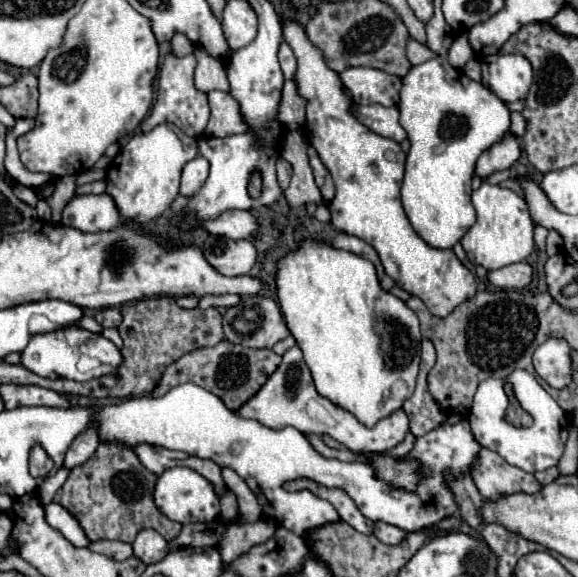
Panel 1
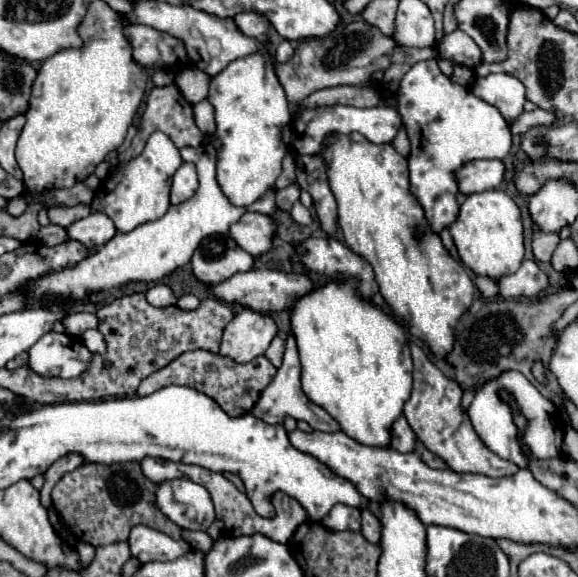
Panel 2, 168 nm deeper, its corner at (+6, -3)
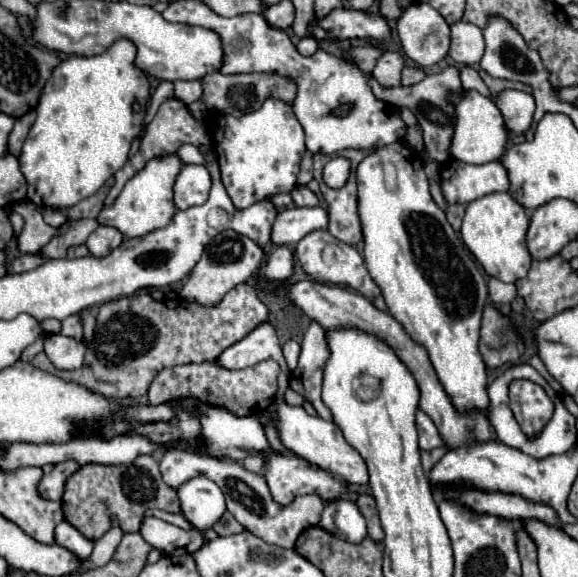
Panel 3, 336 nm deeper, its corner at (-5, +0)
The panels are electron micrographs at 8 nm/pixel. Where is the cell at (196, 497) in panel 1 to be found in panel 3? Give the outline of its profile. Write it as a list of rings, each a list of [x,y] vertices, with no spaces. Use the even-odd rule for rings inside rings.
[[[197,476],[185,482],[179,490],[181,512],[197,528],[209,530],[225,512],[225,496],[221,488],[207,476]]]

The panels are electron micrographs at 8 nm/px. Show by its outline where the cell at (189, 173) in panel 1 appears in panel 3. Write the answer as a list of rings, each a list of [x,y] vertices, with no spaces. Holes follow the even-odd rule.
[[[187,164],[181,168],[175,184],[173,184],[173,202],[177,210],[187,210],[191,206],[199,206],[207,200],[207,192],[211,188],[211,178],[205,166]]]

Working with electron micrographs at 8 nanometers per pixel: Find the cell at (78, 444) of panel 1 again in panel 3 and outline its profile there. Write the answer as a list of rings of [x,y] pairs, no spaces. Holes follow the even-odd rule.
[[[73,460],[55,464],[55,468],[41,478],[41,482],[39,482],[39,496],[41,496],[41,498],[47,498],[47,500],[61,500],[65,482],[67,482],[67,478],[69,478],[77,468],[79,468],[79,464],[73,462]]]

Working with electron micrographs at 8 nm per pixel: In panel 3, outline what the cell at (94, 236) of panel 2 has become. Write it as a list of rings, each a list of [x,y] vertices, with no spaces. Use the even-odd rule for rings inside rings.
[[[99,226],[87,240],[87,248],[93,256],[103,258],[123,242],[123,234],[111,226]]]

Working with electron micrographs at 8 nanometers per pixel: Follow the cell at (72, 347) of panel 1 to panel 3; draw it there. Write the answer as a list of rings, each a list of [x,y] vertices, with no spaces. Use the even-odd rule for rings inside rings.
[[[51,334],[45,338],[45,352],[57,370],[77,370],[83,364],[85,344],[61,334]]]

